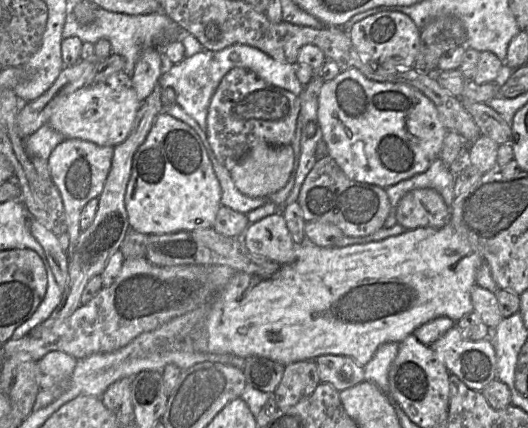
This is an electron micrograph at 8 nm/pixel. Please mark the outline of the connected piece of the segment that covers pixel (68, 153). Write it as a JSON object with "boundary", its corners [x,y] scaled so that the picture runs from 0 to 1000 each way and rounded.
{"boundary":[[[125,325],[100,350],[91,371],[97,421],[114,449],[119,470],[127,507],[127,544],[138,577],[153,547],[153,498],[169,470],[191,456],[210,395],[214,364],[216,343],[193,343],[152,325]]]}

